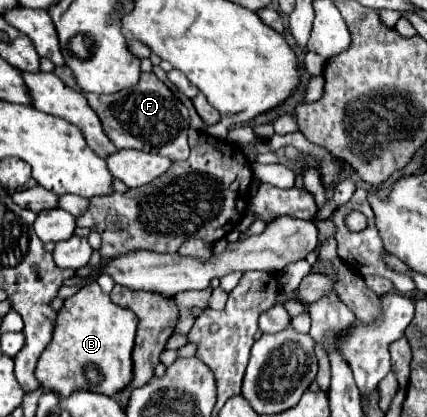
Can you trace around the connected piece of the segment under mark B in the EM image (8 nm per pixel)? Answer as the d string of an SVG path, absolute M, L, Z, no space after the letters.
M90 282L72 298L68 298L58 312L54 338L46 346L36 366L36 378L40 384L62 398L78 390L94 394L116 396L132 382L132 348L136 336L136 314L132 310L116 306L108 294L104 294L98 282Z

